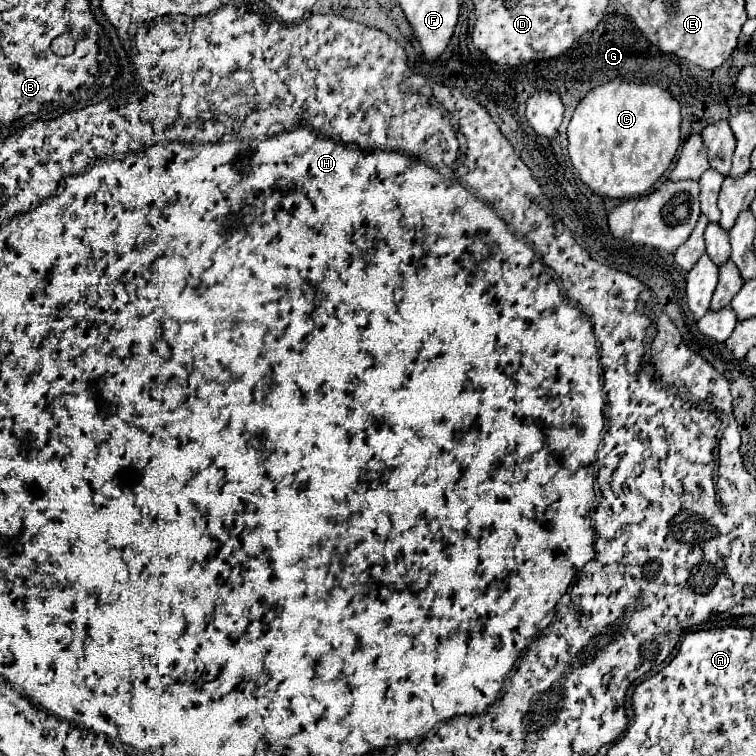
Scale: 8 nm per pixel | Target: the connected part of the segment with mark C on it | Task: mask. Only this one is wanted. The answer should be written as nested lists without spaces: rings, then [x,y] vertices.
[[[617,80],[595,87],[577,105],[567,135],[569,135],[569,157],[577,169],[581,181],[601,197],[611,199],[631,199],[645,195],[657,179],[671,165],[679,147],[679,123],[681,123],[679,103],[661,87],[655,85],[631,85]]]

